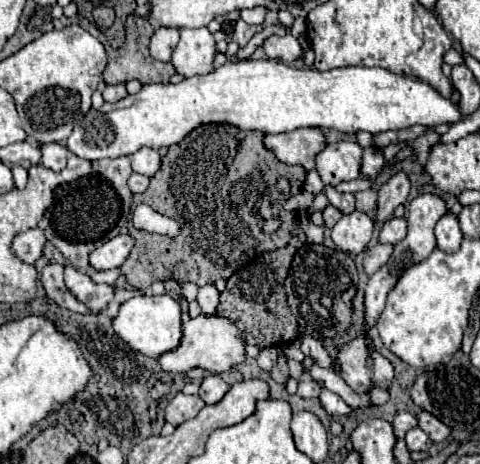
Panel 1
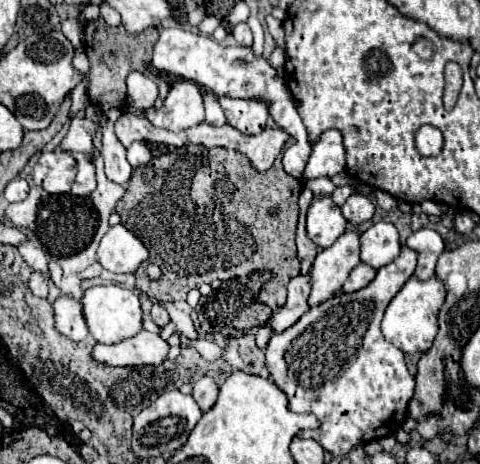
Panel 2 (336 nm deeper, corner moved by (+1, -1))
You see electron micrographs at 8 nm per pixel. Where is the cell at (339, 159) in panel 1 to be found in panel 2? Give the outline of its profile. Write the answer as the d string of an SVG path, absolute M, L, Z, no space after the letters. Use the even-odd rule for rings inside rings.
M335 129L325 131L317 143L313 143L311 157L303 171L303 181L317 177L333 177L345 171L345 147L341 133Z

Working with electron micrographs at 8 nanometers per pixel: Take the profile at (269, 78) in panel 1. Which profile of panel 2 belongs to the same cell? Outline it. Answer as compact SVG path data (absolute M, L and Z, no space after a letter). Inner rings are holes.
M73 117L71 123L69 123L69 129L61 141L61 149L63 151L79 151L79 153L91 153L93 145L91 145L91 137L93 137L93 131L95 131L97 123L93 123L91 119L83 117L83 119L77 119Z

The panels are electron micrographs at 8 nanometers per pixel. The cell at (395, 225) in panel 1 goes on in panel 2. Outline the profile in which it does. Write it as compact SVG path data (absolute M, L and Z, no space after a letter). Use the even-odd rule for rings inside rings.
M379 221L361 233L361 263L375 271L389 265L401 253L399 231L393 223Z

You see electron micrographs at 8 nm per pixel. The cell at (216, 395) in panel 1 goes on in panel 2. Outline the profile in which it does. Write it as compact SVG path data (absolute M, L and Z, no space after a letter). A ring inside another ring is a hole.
M201 377L193 383L193 399L197 401L203 413L213 407L213 403L217 401L217 395L219 395L219 387L211 377Z

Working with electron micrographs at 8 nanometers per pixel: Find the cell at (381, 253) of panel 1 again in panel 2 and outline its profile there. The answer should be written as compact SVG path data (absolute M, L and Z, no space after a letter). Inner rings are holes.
M357 265L351 273L349 273L349 279L343 283L343 293L353 293L353 291L359 291L363 287L367 287L371 281L375 279L375 271L369 267L369 265Z

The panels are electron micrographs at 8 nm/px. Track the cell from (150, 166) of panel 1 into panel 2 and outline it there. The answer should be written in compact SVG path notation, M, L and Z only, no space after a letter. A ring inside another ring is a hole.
M135 141L127 147L127 161L131 163L131 167L141 167L145 163L151 161L151 151L145 143L141 141Z

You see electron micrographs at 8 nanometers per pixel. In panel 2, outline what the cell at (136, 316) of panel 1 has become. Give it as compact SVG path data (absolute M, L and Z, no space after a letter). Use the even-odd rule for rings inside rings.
M119 285L89 287L79 299L79 303L83 305L83 315L85 315L89 333L97 343L107 343L107 345L119 343L141 331L141 323L143 323L141 303L139 303L139 297L129 289L121 289Z

